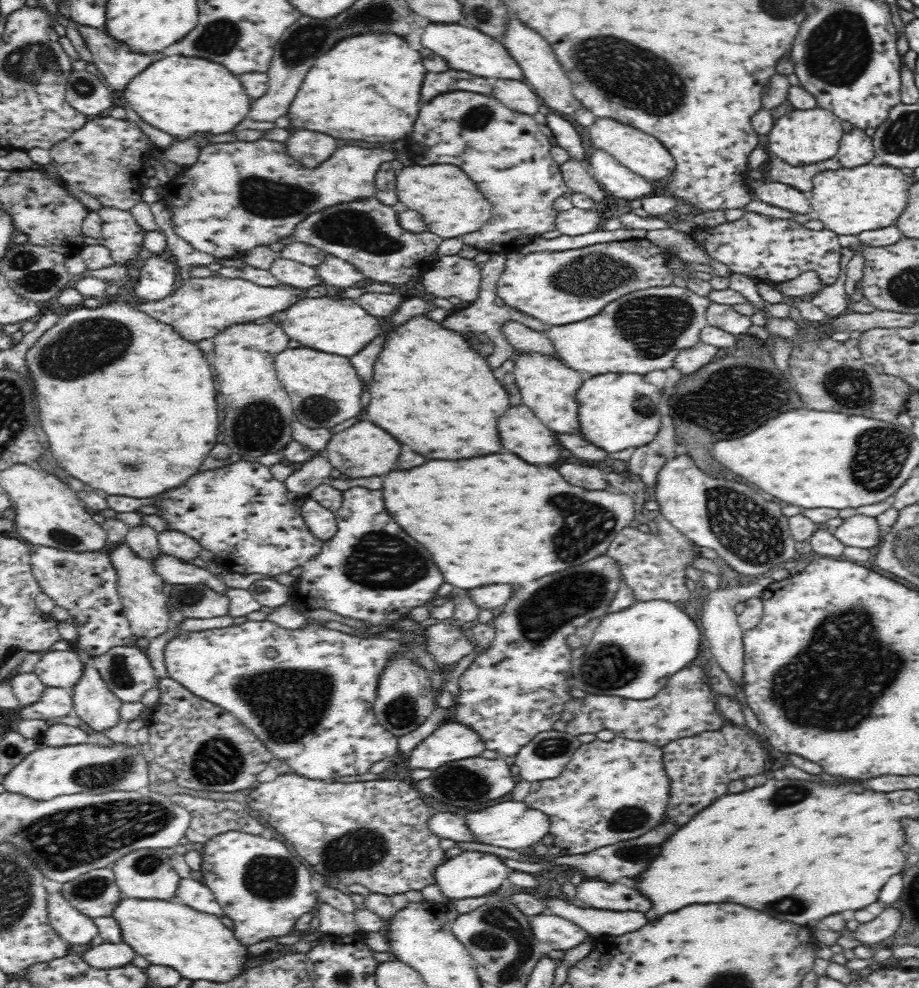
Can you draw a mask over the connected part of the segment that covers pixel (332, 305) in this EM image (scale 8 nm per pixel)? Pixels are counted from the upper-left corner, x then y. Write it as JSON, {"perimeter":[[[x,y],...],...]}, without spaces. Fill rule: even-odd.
{"perimeter":[[[318,295],[313,298],[306,297],[286,308],[285,312],[286,318],[280,326],[290,341],[295,340],[302,346],[310,346],[328,354],[338,354],[346,358],[354,356],[380,334],[378,318],[360,308],[354,299],[334,299]]]}

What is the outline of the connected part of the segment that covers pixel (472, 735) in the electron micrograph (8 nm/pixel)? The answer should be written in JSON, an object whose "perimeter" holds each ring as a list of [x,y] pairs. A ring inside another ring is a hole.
{"perimeter":[[[449,720],[442,722],[409,753],[407,764],[412,769],[428,768],[433,771],[446,762],[480,756],[486,749],[478,732]]]}

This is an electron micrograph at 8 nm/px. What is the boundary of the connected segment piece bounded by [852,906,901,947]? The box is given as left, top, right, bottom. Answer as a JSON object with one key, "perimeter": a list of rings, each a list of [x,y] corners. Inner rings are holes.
{"perimeter":[[[885,907],[872,920],[860,924],[855,931],[852,931],[852,936],[860,942],[861,945],[870,947],[873,944],[883,944],[888,937],[898,930],[901,921],[901,912],[894,910],[892,907]]]}

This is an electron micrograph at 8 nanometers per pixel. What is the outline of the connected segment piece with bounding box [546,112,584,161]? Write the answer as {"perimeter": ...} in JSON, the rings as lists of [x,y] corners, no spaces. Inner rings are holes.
{"perimeter":[[[554,112],[548,114],[546,124],[553,132],[552,141],[555,145],[567,150],[572,159],[584,161],[582,137],[568,120],[564,120],[560,114]]]}

